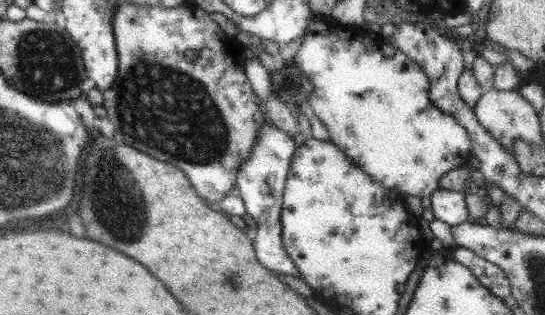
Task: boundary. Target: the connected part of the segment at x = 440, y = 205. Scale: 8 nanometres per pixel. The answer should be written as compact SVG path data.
M438 188L430 196L432 200L432 211L436 219L456 226L464 223L469 218L466 207L466 194L460 191L447 191Z

